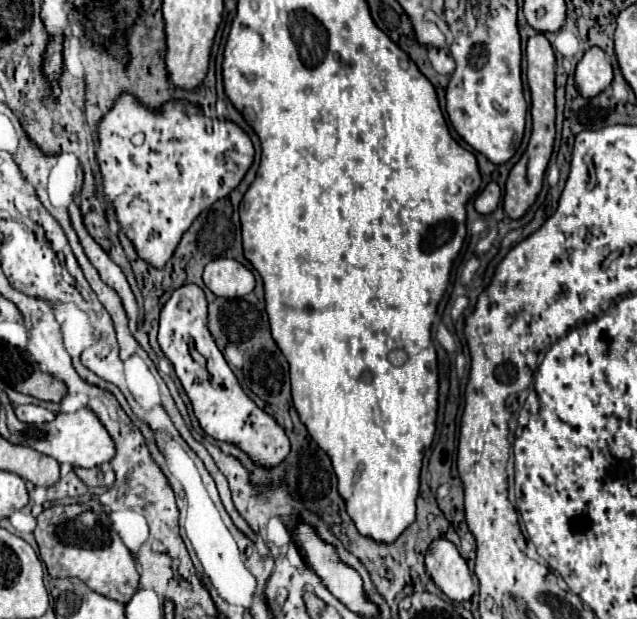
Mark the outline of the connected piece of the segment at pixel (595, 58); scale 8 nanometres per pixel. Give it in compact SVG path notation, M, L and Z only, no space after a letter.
M596 46L590 48L576 66L576 74L574 74L576 90L584 98L594 98L604 88L608 88L610 82L612 82L610 58L604 54L602 48Z

